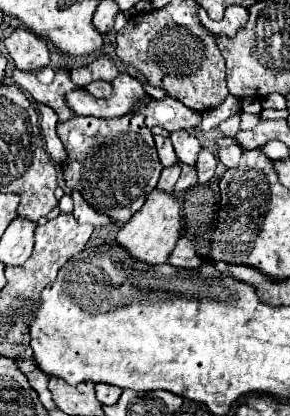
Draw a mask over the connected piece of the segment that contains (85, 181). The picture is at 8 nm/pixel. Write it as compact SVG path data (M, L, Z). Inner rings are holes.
M175 98L151 100L143 110L123 114L123 118L91 118L75 116L67 122L57 122L57 136L67 150L67 162L63 164L63 176L71 190L81 192L85 202L101 214L107 214L119 224L125 224L147 200L155 188L163 164L157 158L153 144L153 126L165 130L195 128L201 122L201 114L177 102Z

